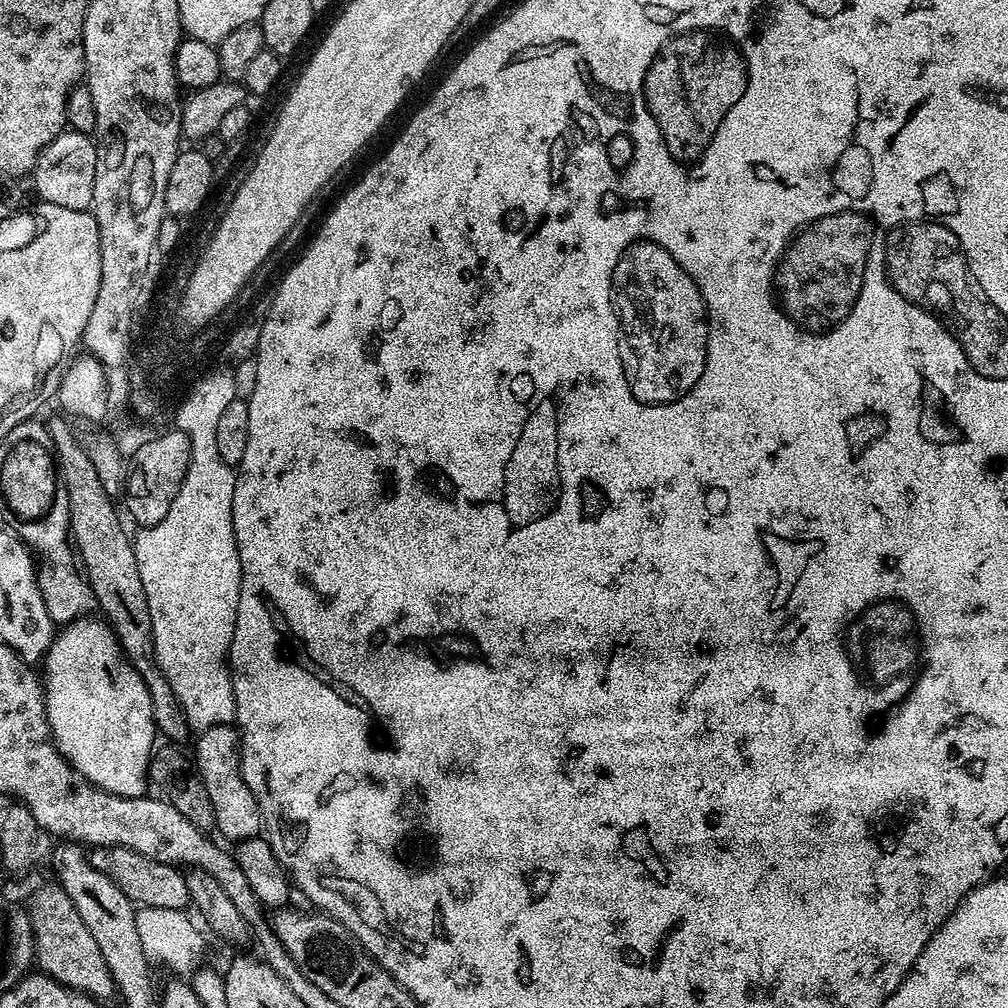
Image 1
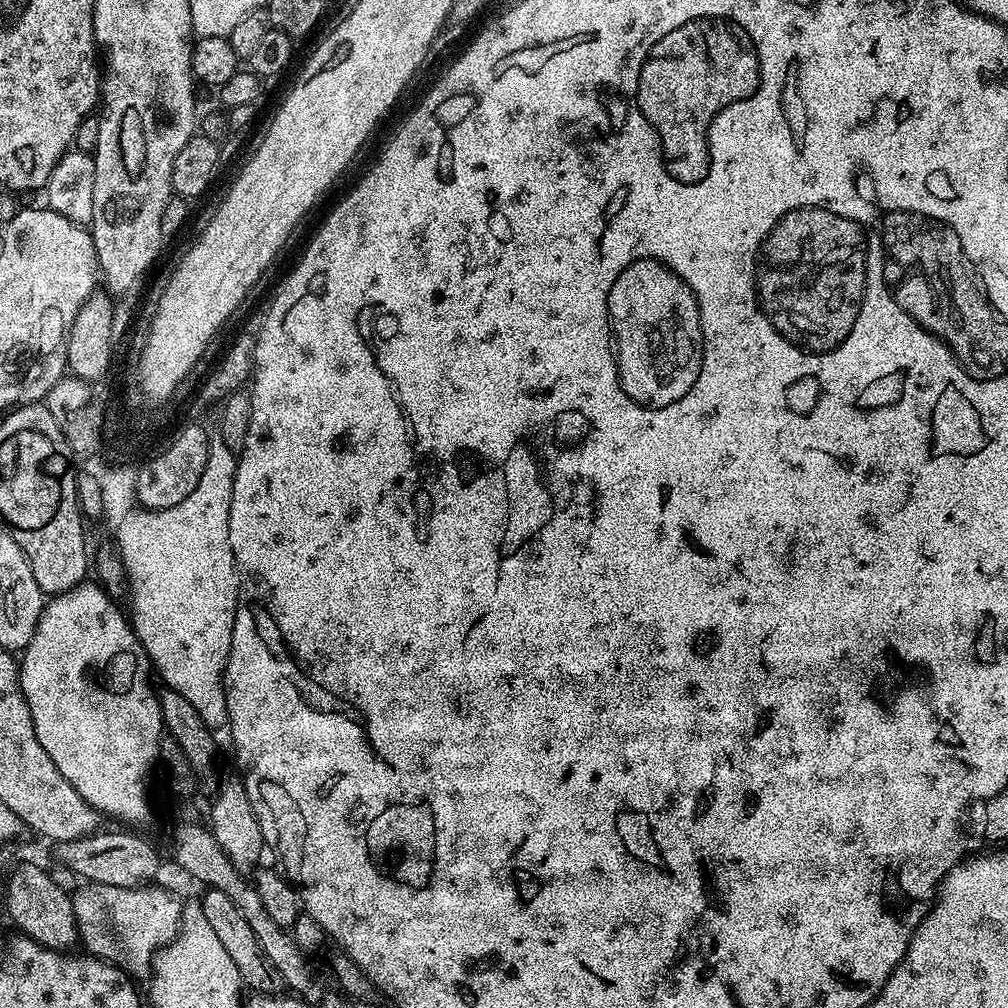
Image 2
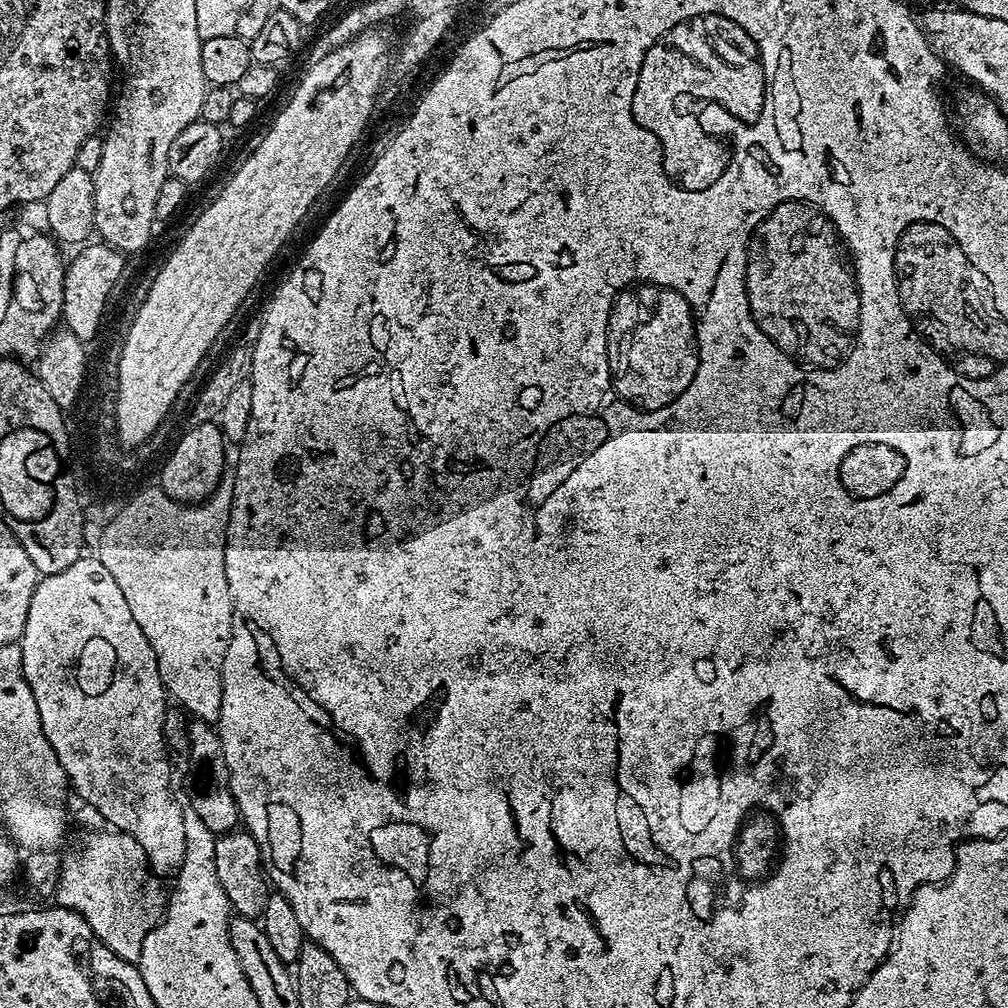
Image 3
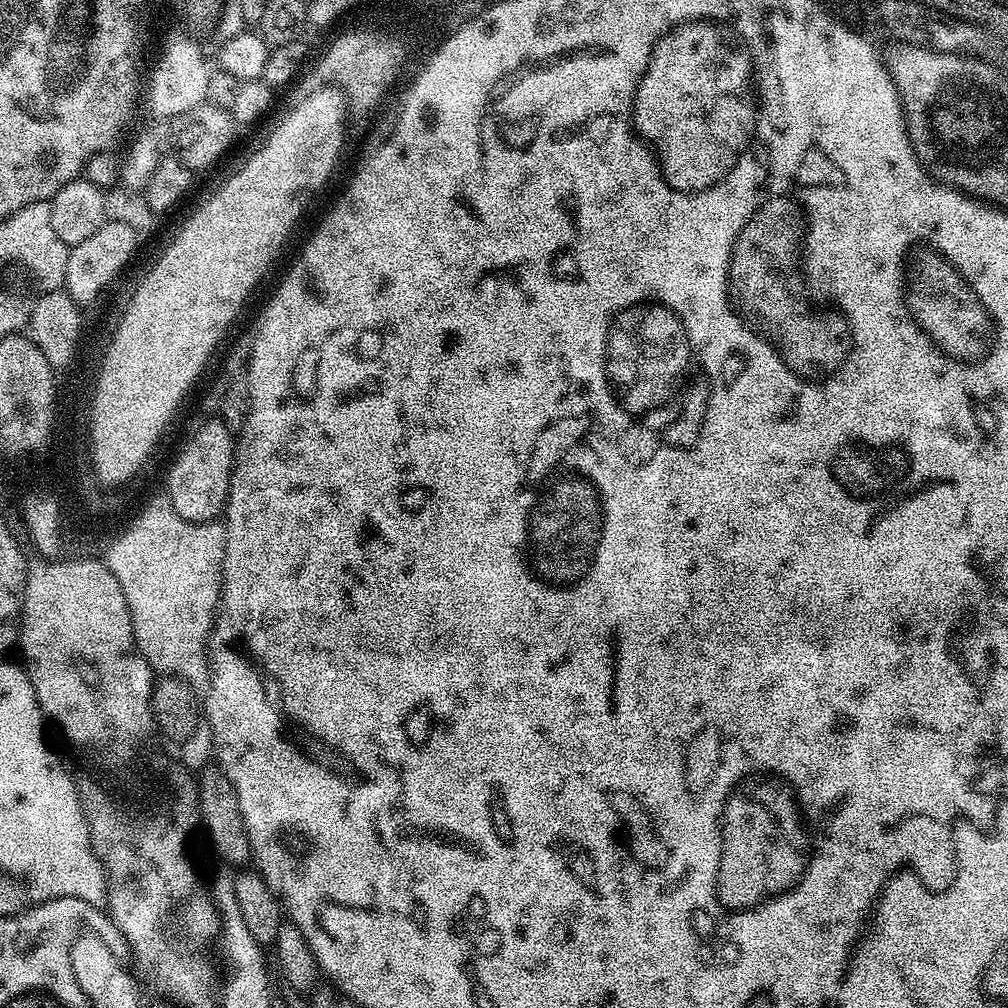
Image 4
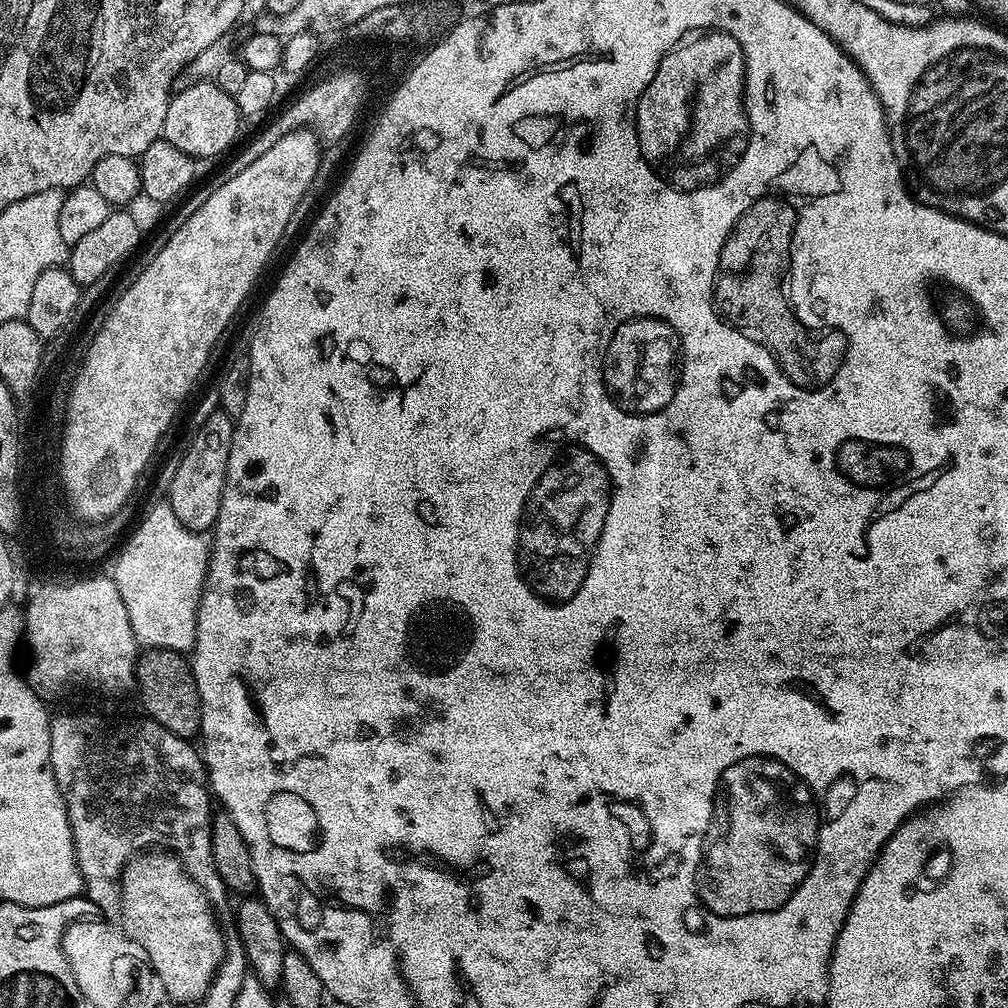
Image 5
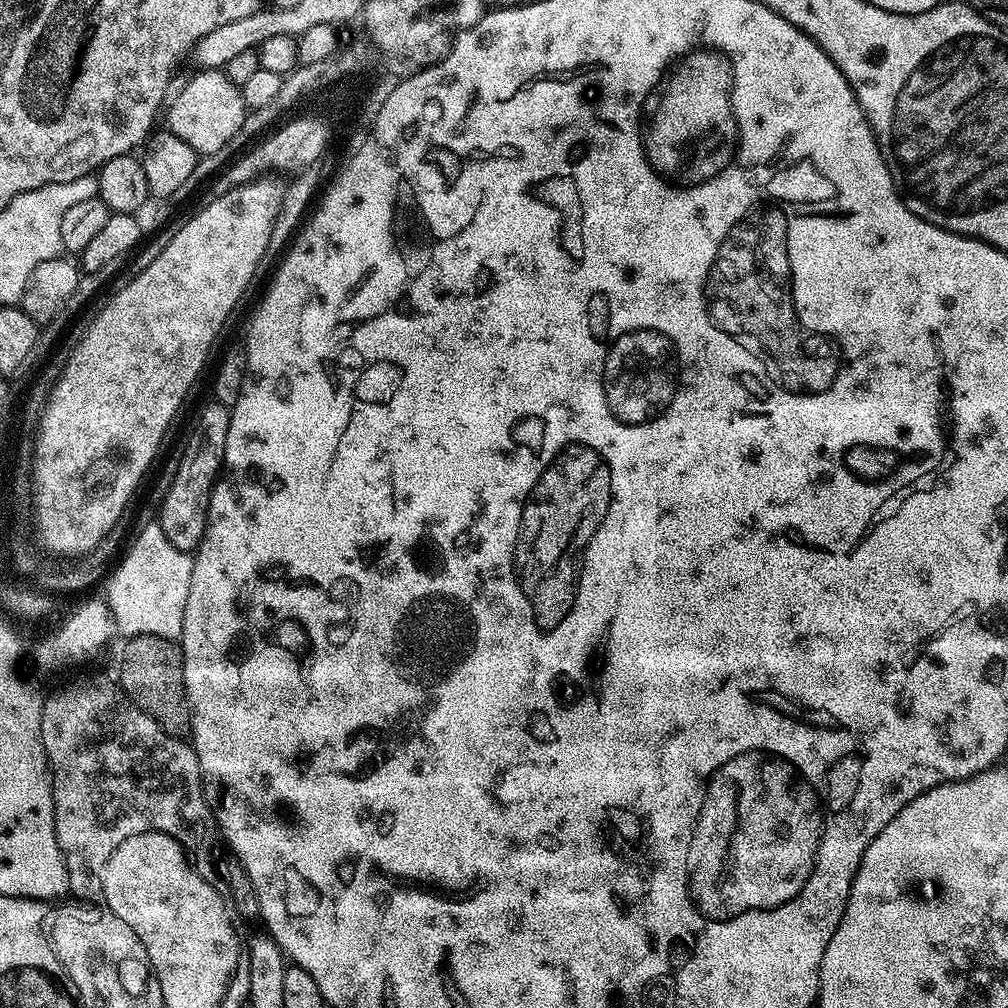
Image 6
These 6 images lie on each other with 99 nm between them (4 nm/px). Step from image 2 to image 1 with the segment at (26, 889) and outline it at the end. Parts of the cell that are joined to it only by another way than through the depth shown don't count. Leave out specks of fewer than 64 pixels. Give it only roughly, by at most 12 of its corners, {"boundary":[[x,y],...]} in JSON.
{"boundary":[[52,882],[26,907],[43,975],[101,1002],[116,983]]}

